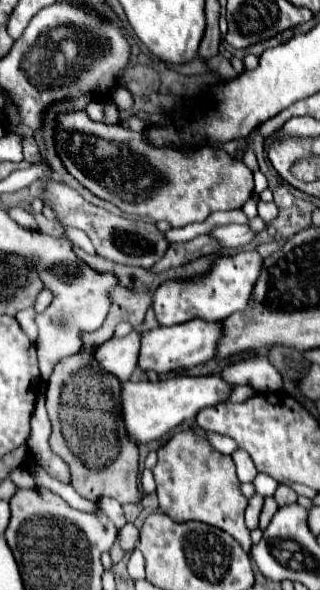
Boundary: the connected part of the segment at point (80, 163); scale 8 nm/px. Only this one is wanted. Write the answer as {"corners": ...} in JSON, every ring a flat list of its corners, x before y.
{"corners":[[84,111,58,117,54,143,68,173,90,193,114,203,126,215,166,219,172,227,202,221,214,211,240,209,254,193,252,171,222,147,204,145,192,153,156,149,144,141,142,133,96,123]]}

